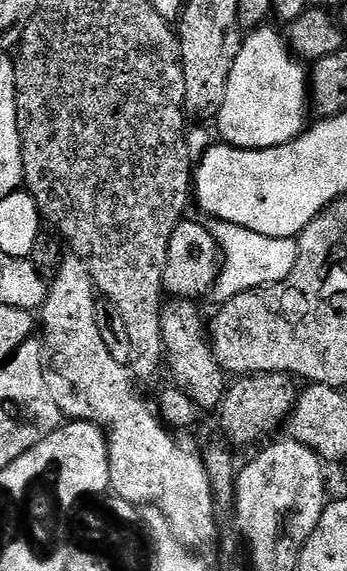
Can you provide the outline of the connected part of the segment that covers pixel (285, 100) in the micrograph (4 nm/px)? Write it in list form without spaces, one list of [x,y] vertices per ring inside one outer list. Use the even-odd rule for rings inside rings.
[[[266,25],[244,36],[239,57],[235,57],[235,69],[231,69],[231,77],[227,81],[227,97],[223,97],[223,105],[215,120],[215,131],[222,144],[242,147],[245,151],[262,151],[290,143],[306,130],[305,115],[307,119],[310,110],[307,71],[302,60],[290,51],[284,34],[276,29],[276,26]]]

